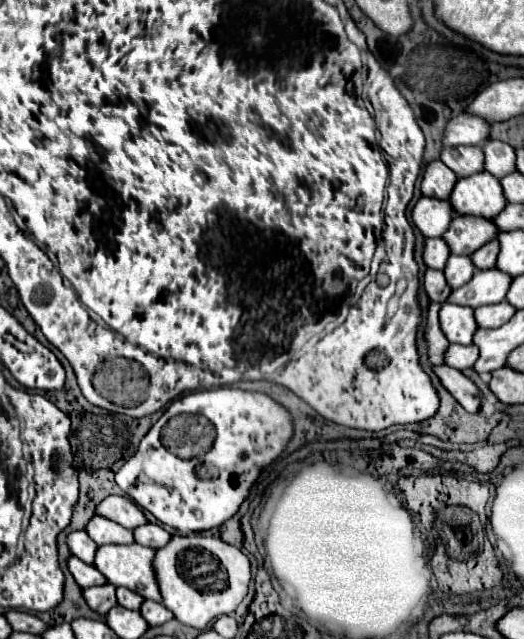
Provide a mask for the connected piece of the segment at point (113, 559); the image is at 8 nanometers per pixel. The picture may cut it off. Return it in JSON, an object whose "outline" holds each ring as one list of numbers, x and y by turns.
{"outline":[[138,543,132,545,102,545,96,553,96,569,112,583,122,585,144,599,162,601,156,571,154,571,156,551]]}

